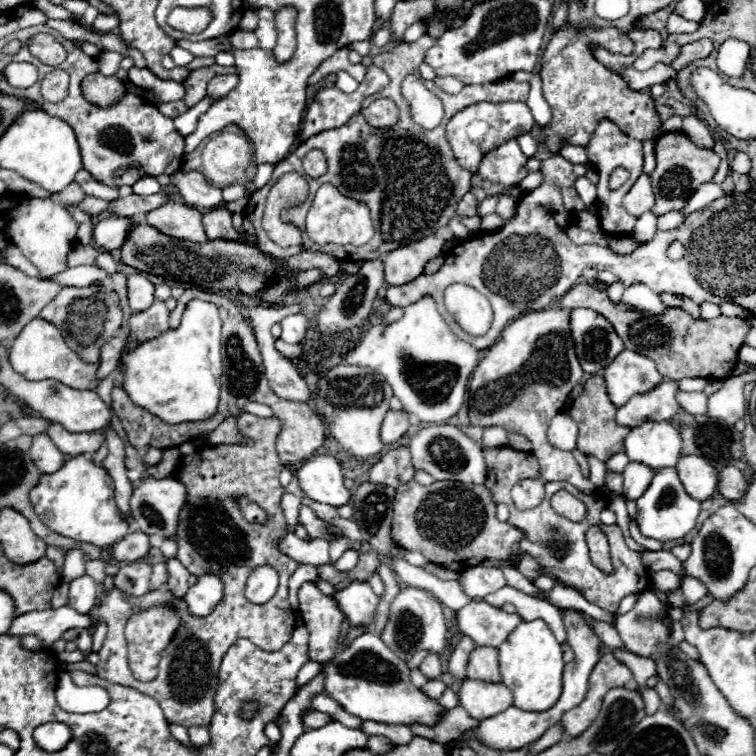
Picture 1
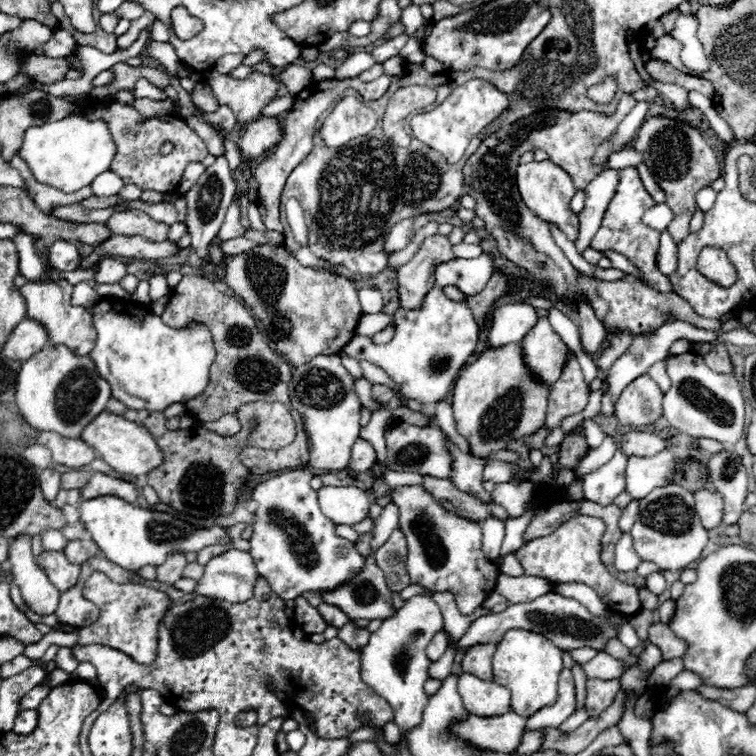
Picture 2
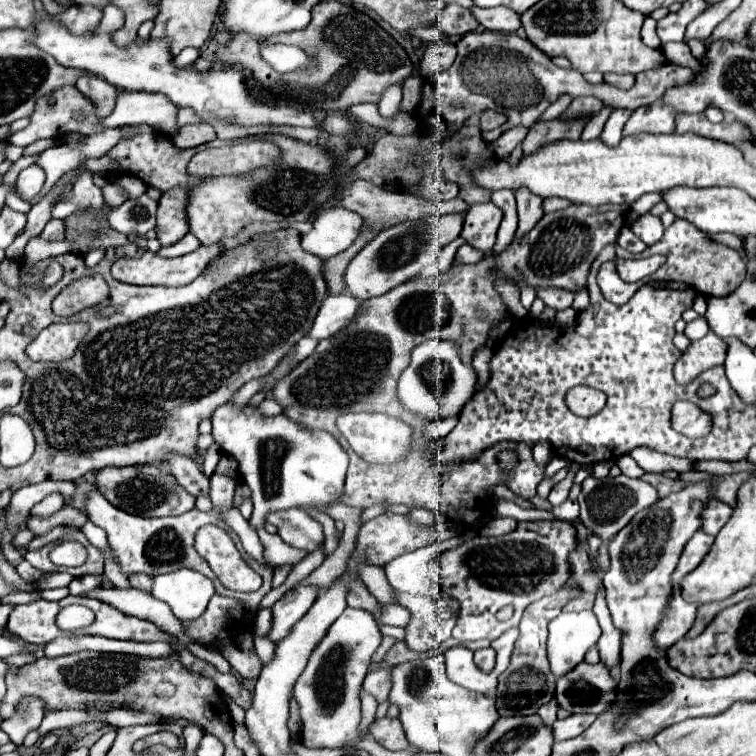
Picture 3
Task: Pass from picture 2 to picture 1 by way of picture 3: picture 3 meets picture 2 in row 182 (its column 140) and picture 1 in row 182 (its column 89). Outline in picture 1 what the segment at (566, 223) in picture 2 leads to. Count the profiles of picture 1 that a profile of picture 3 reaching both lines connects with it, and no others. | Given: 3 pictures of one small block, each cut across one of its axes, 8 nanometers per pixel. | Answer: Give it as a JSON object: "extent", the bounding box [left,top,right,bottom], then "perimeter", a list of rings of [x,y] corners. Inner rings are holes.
{"extent":[478,138,528,186],"perimeter":[[[512,138],[484,156],[484,160],[478,166],[478,174],[494,184],[514,186],[526,176],[526,172],[522,172],[526,160],[528,158],[518,148],[518,142]]]}

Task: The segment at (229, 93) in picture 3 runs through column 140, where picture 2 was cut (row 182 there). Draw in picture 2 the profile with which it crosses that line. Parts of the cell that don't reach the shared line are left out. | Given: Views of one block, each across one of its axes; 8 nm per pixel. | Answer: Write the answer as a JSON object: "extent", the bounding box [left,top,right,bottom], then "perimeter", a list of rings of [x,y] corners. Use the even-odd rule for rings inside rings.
{"extent":[20,116,116,192],"perimeter":[[[66,116],[56,122],[28,128],[20,156],[26,160],[34,178],[42,184],[58,188],[62,192],[76,192],[90,186],[92,180],[110,170],[116,156],[116,144],[104,120],[86,120],[82,116]]]}

